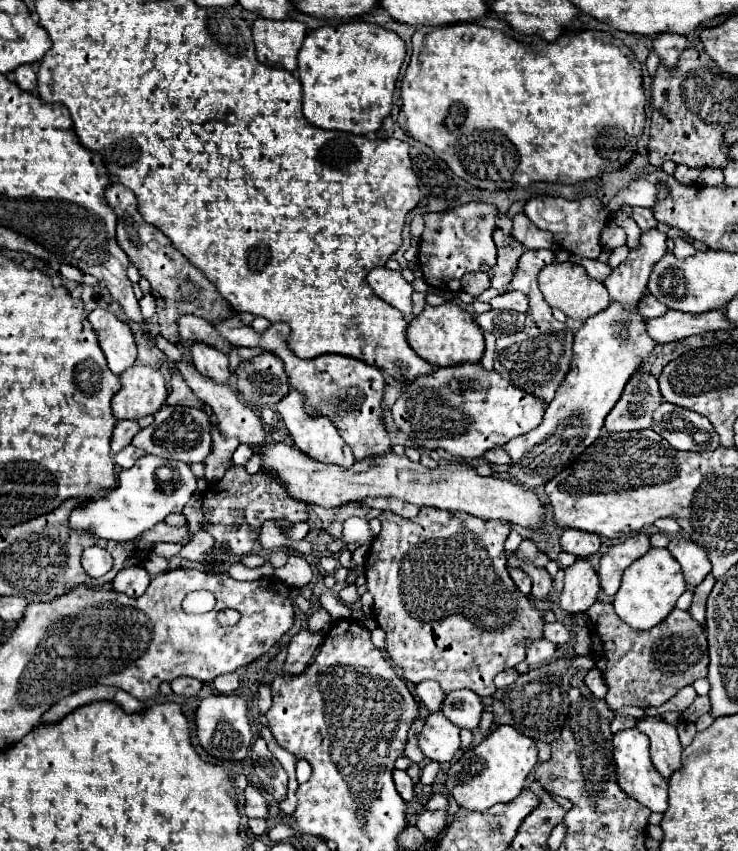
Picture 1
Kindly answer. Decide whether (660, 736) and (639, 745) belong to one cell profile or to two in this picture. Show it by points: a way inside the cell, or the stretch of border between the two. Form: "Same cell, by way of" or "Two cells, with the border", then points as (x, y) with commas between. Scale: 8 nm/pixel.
Two cells, with the border (636, 728), (649, 736), (651, 763), (653, 763), (653, 767), (657, 770), (657, 773), (659, 773), (661, 777), (664, 777), (666, 780), (668, 780)

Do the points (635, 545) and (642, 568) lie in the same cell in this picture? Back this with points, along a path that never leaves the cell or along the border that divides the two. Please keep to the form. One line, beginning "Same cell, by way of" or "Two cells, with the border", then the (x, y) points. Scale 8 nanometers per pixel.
Two cells, with the border (614, 596), (621, 588), (624, 572), (652, 548)

